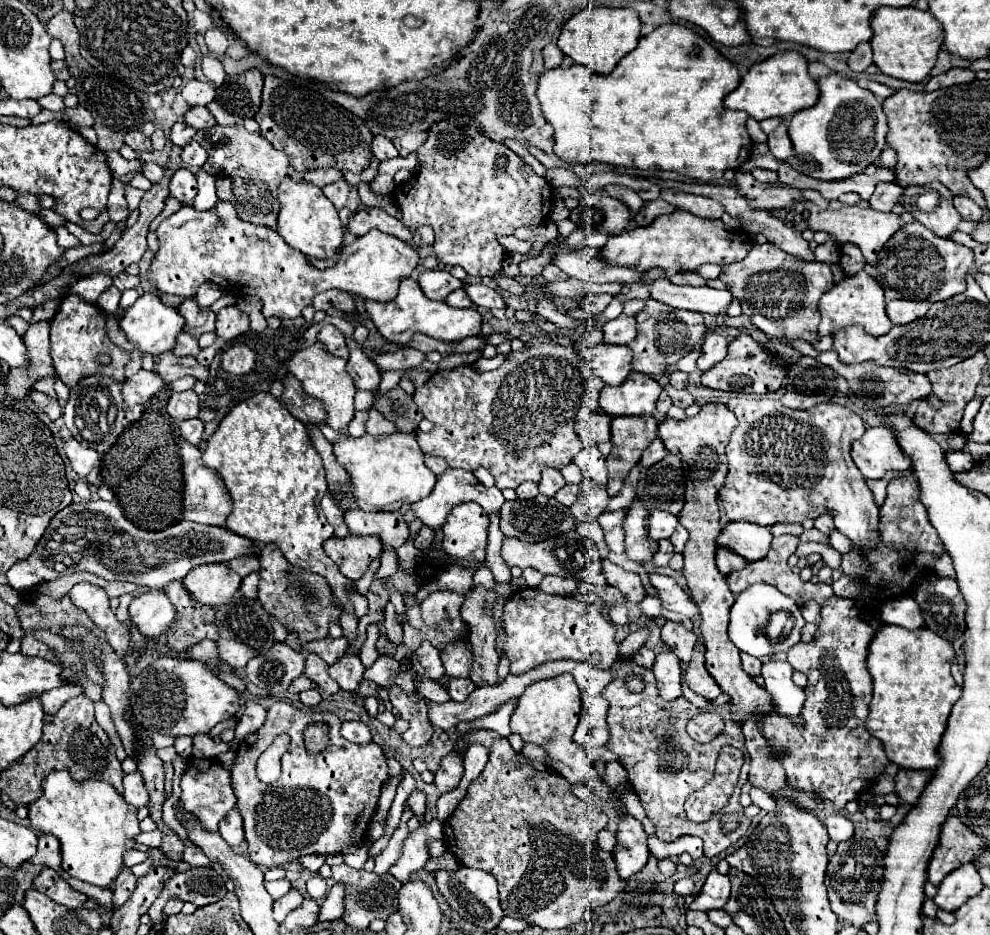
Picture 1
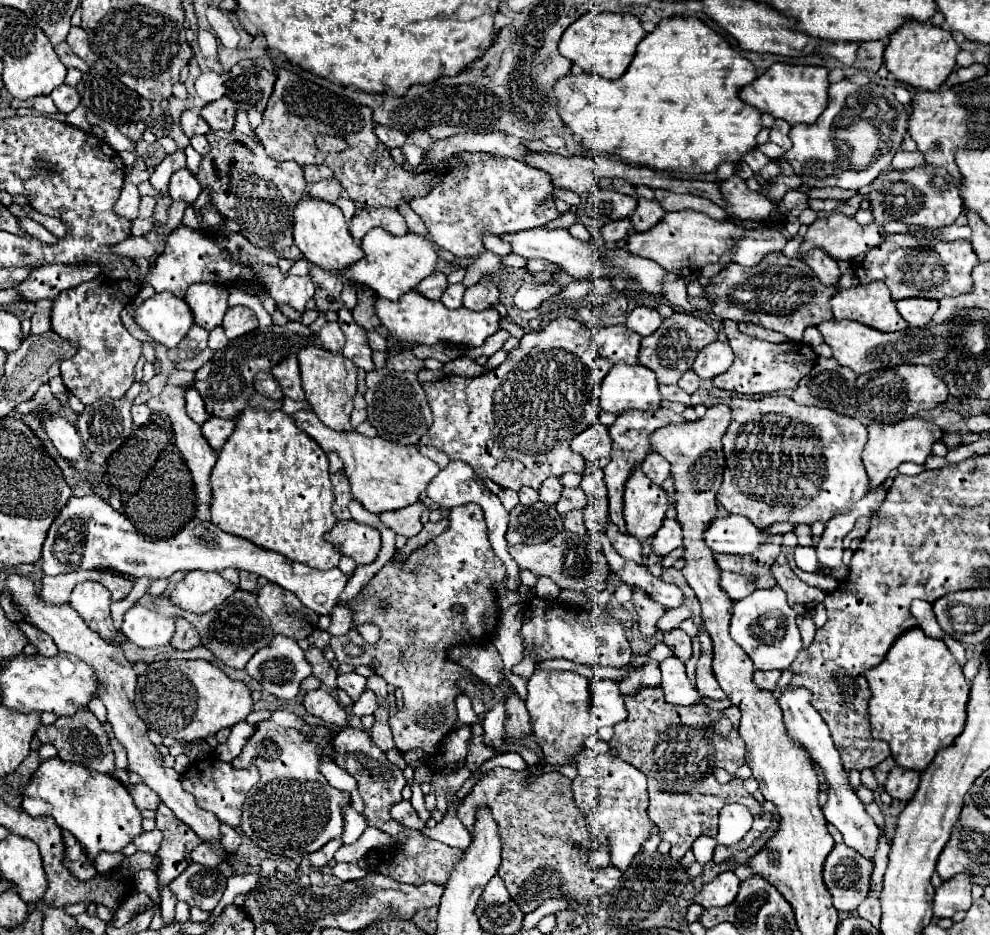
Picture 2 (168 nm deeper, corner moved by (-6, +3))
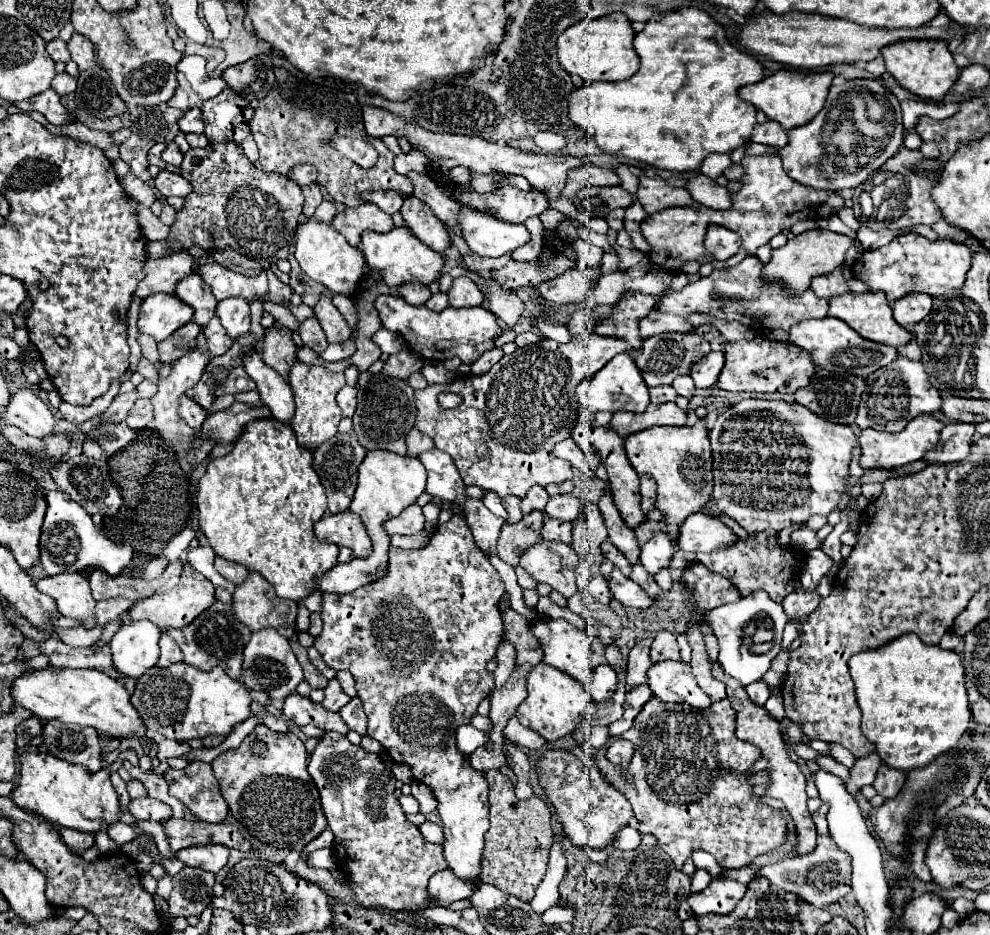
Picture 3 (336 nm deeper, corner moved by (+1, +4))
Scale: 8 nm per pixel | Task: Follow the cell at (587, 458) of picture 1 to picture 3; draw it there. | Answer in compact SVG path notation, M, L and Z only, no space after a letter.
M585 503L581 507L581 513L579 513L579 519L573 527L573 541L571 541L571 547L573 551L579 555L579 563L575 567L575 577L577 577L577 591L581 593L583 597L583 603L589 607L591 603L601 603L601 605L609 605L611 601L611 593L609 593L609 585L605 581L605 577L601 575L599 571L599 563L603 559L601 555L601 549L599 545L607 539L607 529L605 529L605 523L603 523L603 517L601 517L601 511L597 505L593 503Z

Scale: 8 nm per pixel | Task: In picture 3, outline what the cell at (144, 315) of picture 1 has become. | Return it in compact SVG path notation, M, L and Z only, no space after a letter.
M157 293L141 303L139 333L147 333L157 341L167 339L179 327L191 321L193 309L175 295Z

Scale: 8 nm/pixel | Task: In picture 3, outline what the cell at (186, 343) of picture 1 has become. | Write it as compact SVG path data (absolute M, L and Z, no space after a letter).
M189 321L181 329L177 329L173 335L169 335L169 339L161 341L159 343L161 361L163 363L175 363L179 357L189 353L195 347L195 337L199 331L201 331L201 327L193 321Z

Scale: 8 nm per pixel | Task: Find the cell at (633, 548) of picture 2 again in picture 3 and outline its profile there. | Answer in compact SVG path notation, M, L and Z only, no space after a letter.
M609 539L601 543L601 551L603 551L603 557L607 557L615 567L619 567L625 577L631 575L631 565L627 563L625 555L621 555L621 551L617 551L617 547L613 547L613 543L609 543Z

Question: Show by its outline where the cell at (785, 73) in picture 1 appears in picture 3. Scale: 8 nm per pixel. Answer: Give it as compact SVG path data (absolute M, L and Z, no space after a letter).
M781 69L773 73L771 77L765 77L763 81L755 85L745 85L739 89L739 97L751 105L755 105L759 111L763 111L769 119L777 121L783 129L795 129L805 123L809 123L821 109L827 99L827 91L831 87L833 73L803 73L793 69Z

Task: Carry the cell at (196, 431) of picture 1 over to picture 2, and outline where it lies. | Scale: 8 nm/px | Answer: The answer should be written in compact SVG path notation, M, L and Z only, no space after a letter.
M208 418L206 424L200 426L204 438L208 440L208 444L214 448L214 450L220 450L222 444L228 440L228 436L232 434L234 430L234 420L222 420L222 418Z

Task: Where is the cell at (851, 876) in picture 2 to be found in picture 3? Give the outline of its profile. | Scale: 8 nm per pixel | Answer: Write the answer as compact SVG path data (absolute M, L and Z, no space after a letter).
M821 805L811 815L813 821L815 821L815 827L817 827L817 847L815 847L813 853L803 855L803 857L789 857L789 859L783 859L779 863L765 865L765 867L761 867L761 873L759 873L761 877L769 879L773 885L799 895L803 901L807 901L809 905L819 907L819 909L825 909L827 905L841 901L851 891L851 887L849 887L849 875L851 875L849 853L841 851L833 843L833 839L829 835L829 827L827 827L825 815L827 815L827 807L825 805Z

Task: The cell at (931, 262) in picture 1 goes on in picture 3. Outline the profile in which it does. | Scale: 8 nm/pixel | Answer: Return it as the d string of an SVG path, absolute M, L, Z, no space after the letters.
M907 233L881 249L863 251L853 265L853 275L865 281L873 291L883 291L887 301L897 301L915 291L943 295L963 287L965 275L971 267L971 255L973 251L967 245L953 241L927 241L915 233Z

